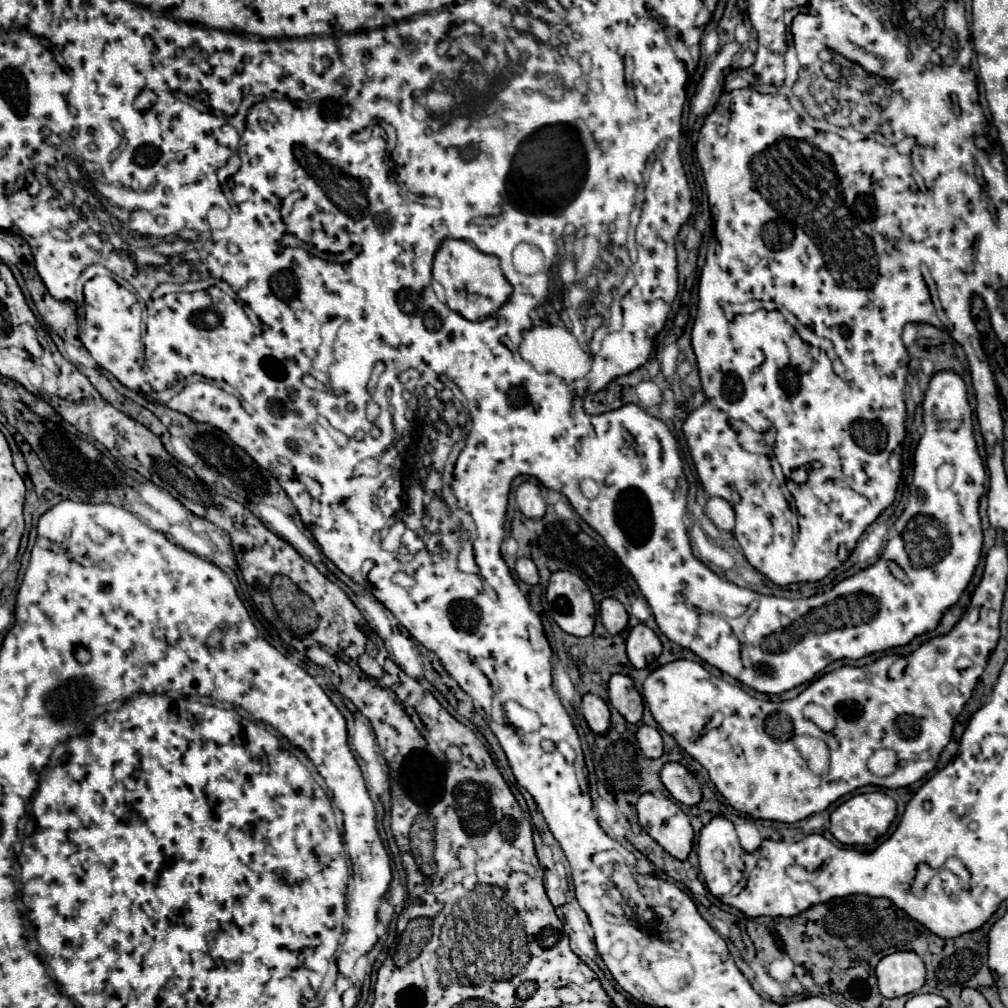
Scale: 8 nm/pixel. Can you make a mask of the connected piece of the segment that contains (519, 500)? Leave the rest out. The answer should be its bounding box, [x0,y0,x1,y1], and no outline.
[516,482,546,518]

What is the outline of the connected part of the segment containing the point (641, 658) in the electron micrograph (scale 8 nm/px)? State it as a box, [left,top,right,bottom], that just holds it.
[626,624,662,668]

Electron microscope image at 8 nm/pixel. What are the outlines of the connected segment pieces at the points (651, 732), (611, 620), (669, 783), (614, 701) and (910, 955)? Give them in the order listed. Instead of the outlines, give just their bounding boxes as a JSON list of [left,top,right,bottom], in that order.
[[636,724,662,758],[600,598,628,634],[660,762,702,806],[608,674,644,724],[876,952,926,998]]

